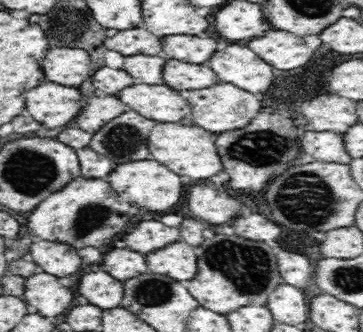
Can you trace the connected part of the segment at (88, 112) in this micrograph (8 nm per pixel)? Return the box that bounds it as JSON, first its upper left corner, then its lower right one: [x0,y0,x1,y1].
[74,93,131,135]

